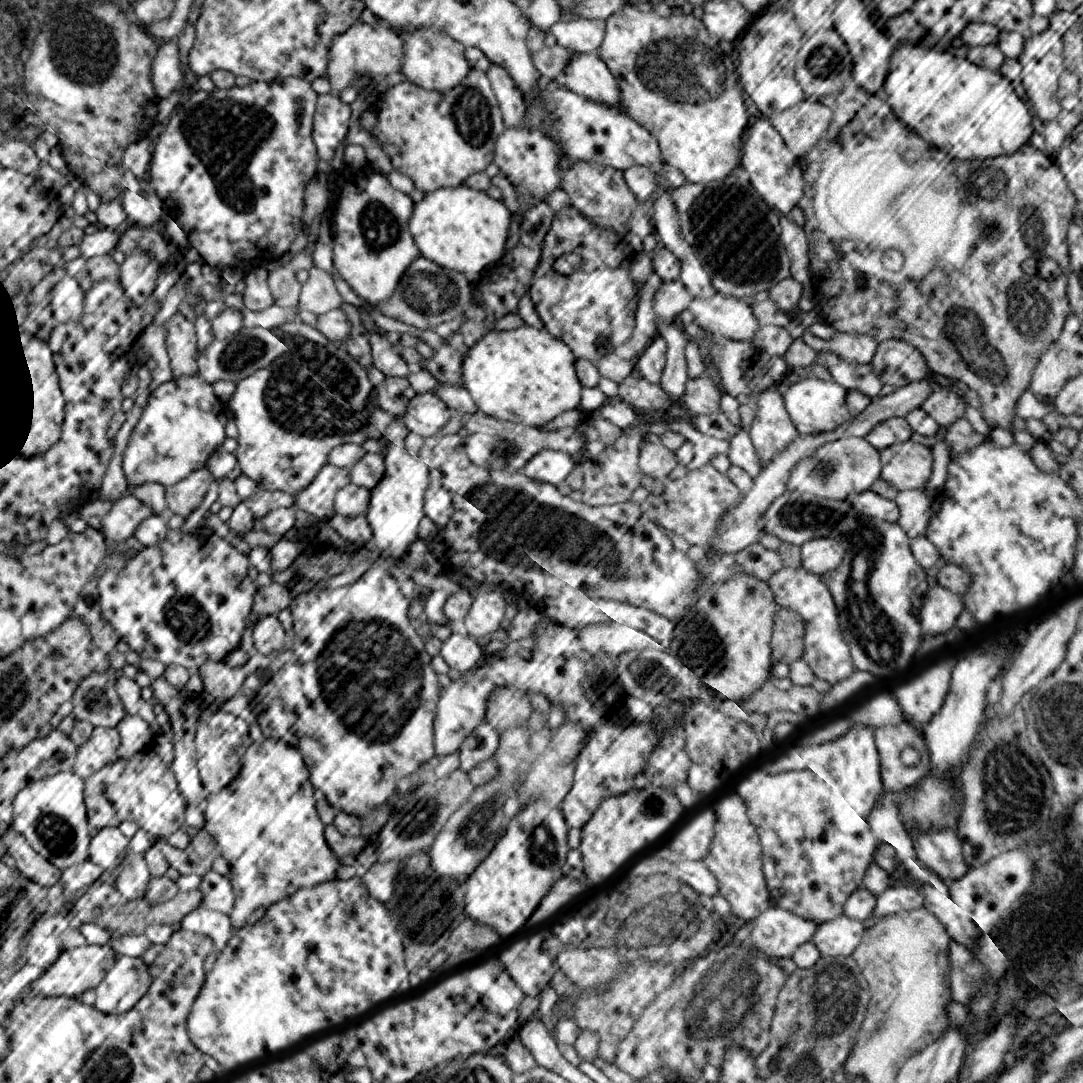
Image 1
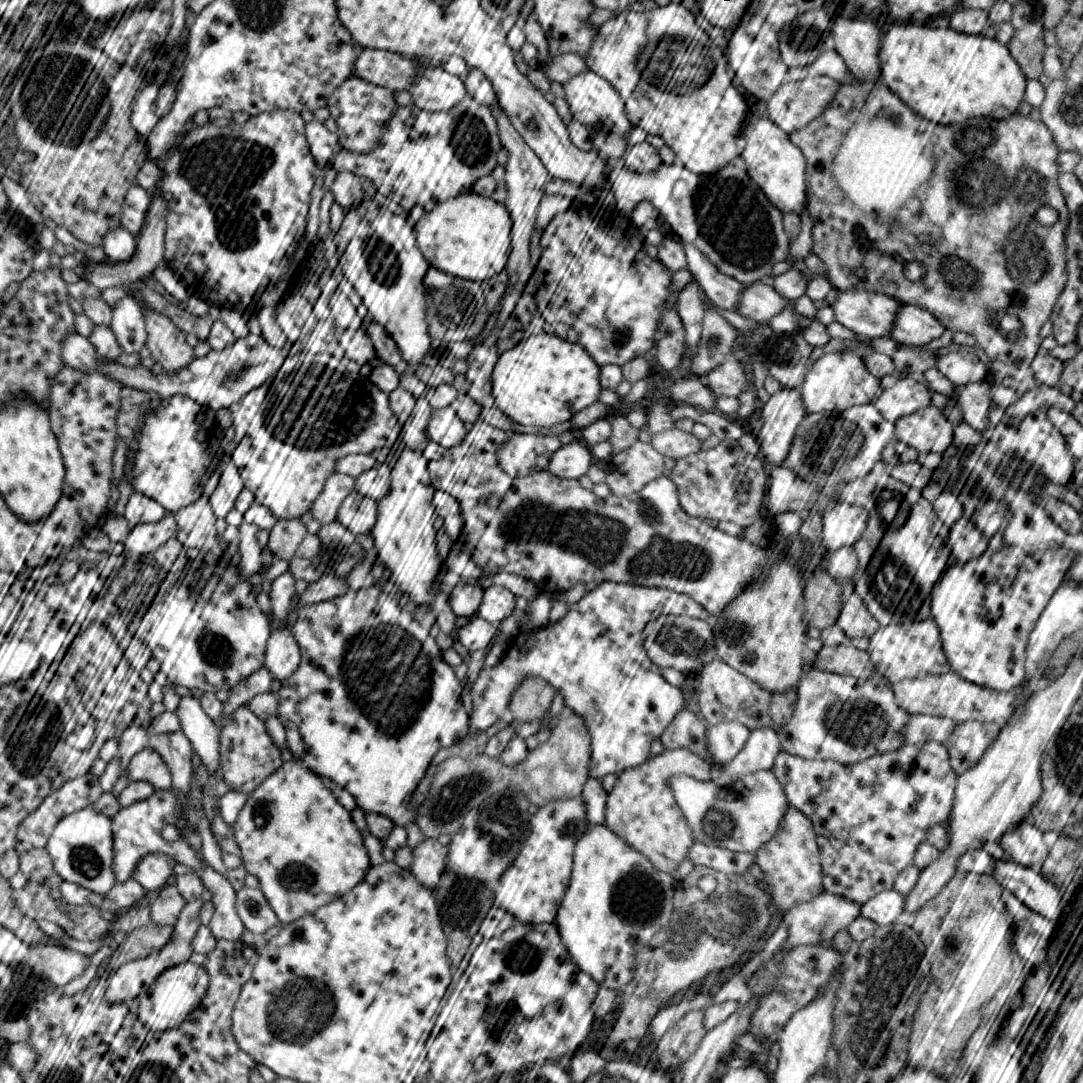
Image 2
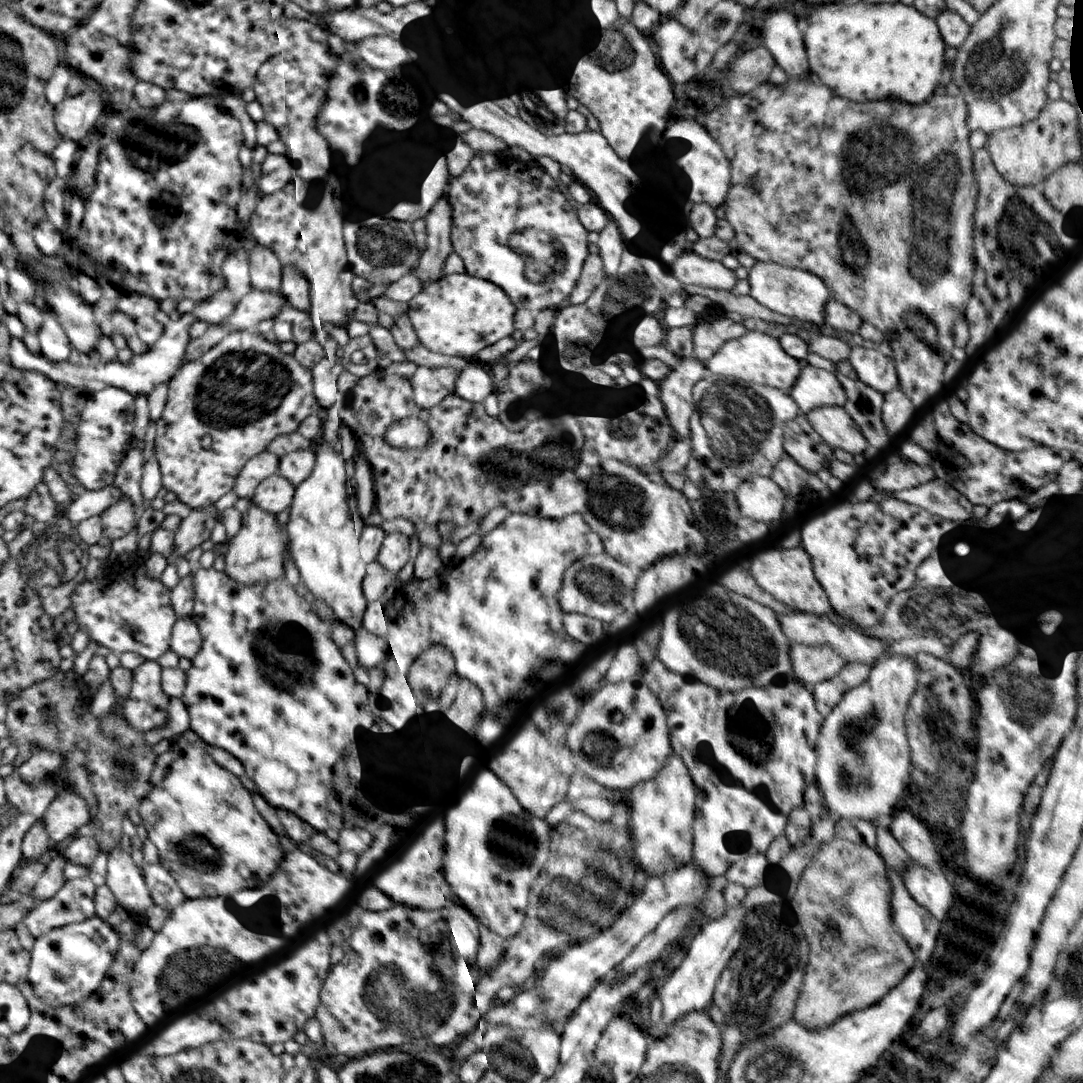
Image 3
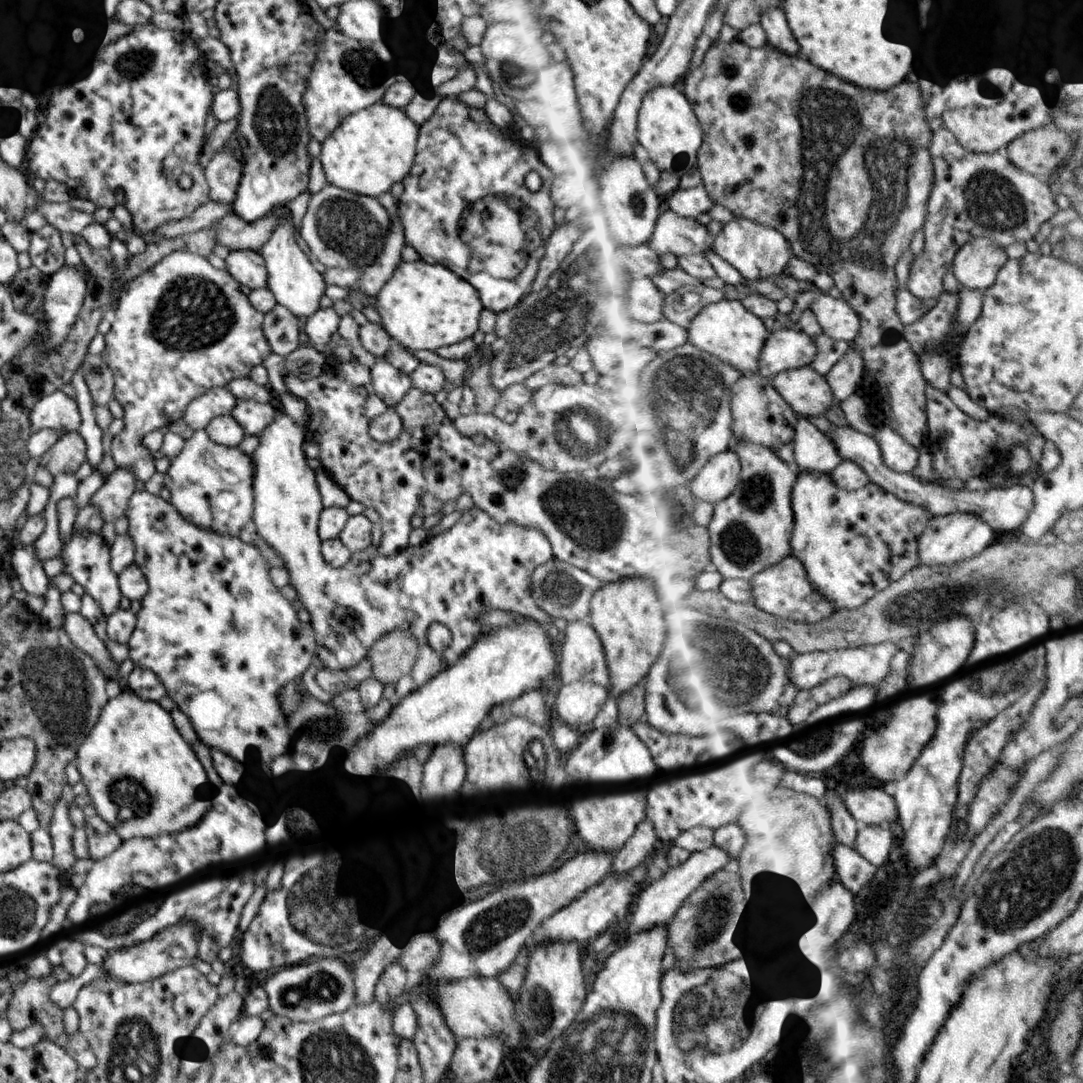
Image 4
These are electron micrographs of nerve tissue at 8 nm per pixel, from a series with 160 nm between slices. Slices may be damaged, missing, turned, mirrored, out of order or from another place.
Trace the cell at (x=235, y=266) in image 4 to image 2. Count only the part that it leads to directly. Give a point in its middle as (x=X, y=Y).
(x=357, y=346)

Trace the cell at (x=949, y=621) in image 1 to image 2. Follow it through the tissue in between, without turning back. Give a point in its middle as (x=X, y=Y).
(x=966, y=542)

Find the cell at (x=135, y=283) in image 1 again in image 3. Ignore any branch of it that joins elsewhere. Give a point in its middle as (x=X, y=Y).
(x=55, y=345)

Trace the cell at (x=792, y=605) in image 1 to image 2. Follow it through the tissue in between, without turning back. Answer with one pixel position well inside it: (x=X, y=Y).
(x=855, y=619)

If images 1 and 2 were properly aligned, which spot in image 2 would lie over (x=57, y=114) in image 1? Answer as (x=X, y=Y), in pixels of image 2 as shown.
(x=49, y=167)

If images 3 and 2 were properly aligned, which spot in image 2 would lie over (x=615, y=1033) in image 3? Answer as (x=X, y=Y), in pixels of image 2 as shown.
(x=741, y=1067)

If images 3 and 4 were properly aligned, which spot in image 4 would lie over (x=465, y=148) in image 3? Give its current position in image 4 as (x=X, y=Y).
(x=426, y=115)

